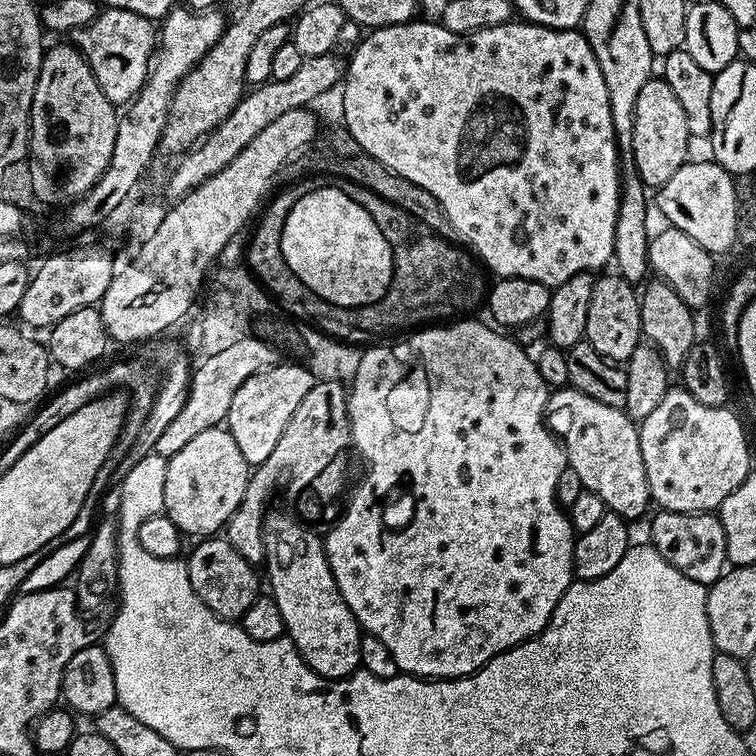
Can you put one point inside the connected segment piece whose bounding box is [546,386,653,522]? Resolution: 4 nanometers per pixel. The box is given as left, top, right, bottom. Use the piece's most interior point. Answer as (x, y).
(601, 444)

